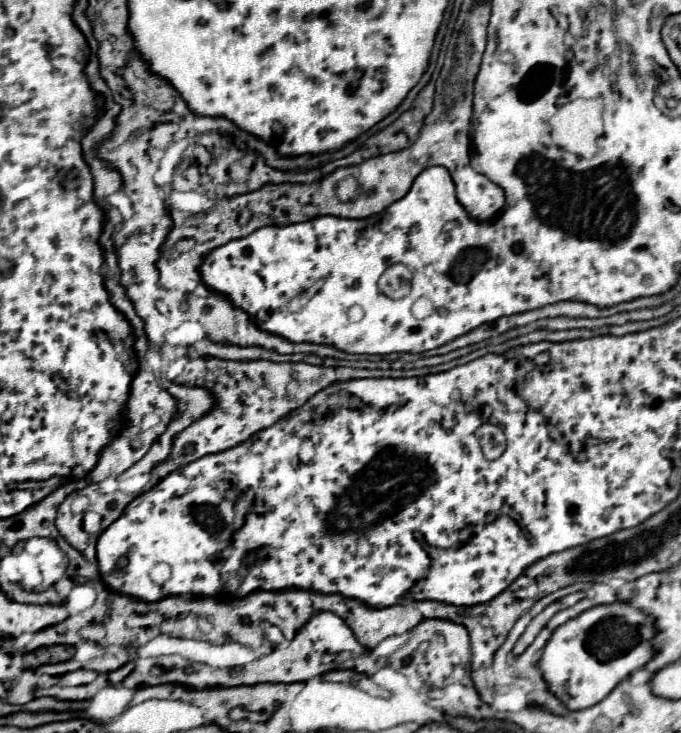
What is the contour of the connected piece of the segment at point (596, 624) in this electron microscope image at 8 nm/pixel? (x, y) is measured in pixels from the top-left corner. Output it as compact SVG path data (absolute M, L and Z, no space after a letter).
M626 602L594 606L552 632L538 660L538 668L550 686L548 690L568 710L590 708L654 656L654 646L650 644L654 634L652 618Z

